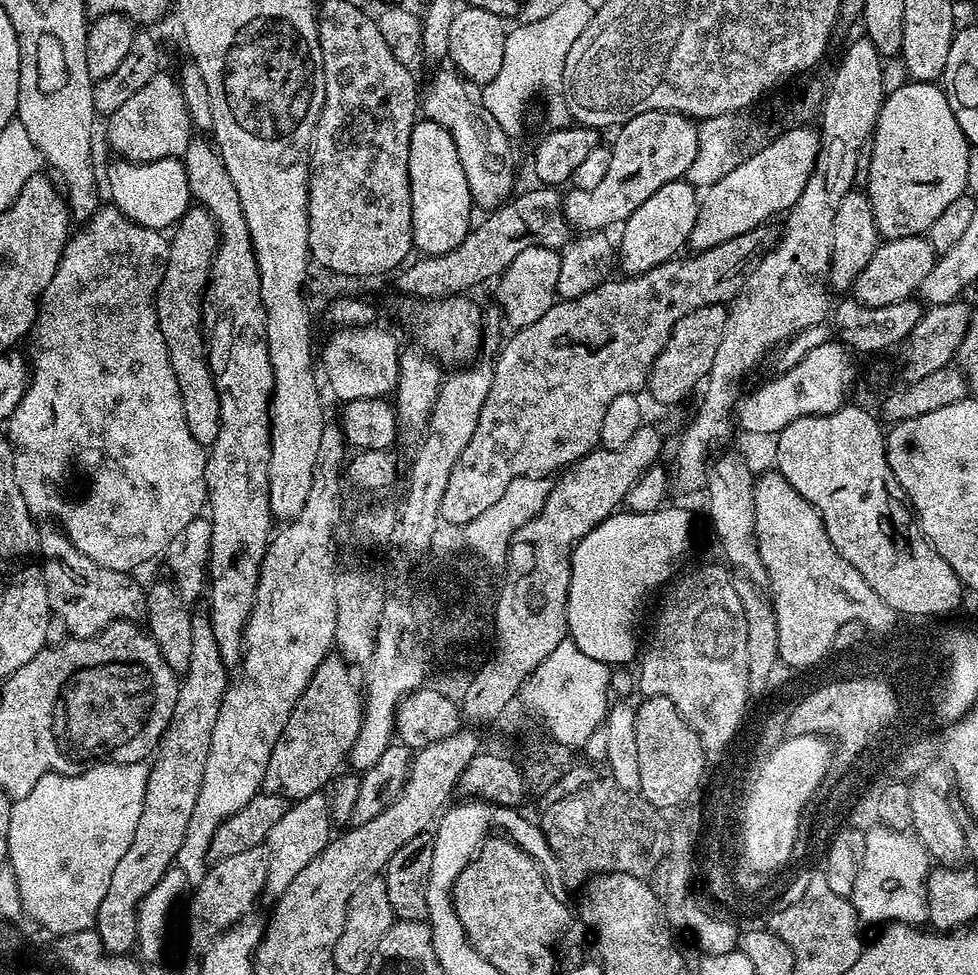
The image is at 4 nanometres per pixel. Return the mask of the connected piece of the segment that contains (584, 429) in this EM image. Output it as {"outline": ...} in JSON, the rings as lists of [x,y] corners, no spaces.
{"outline":[[[761,226],[750,230],[746,234],[738,234],[738,238],[730,238],[718,246],[707,248],[705,252],[696,252],[692,254],[689,260],[673,258],[667,260],[664,264],[654,266],[650,270],[638,272],[624,278],[628,280],[609,278],[603,284],[598,285],[588,293],[584,293],[576,300],[561,299],[559,302],[552,304],[550,310],[546,310],[546,314],[542,314],[542,318],[538,318],[538,322],[534,322],[525,328],[515,329],[511,333],[513,336],[505,342],[504,349],[501,350],[500,357],[497,358],[496,364],[494,363],[492,368],[490,394],[486,394],[486,403],[482,406],[482,414],[478,414],[478,426],[474,426],[474,438],[470,438],[470,442],[466,442],[466,450],[462,450],[462,458],[458,458],[458,462],[446,482],[446,494],[442,494],[442,518],[446,522],[454,523],[457,526],[471,525],[490,506],[493,506],[494,502],[498,502],[512,479],[551,477],[551,472],[557,471],[556,473],[559,473],[561,470],[575,464],[576,461],[581,460],[587,452],[593,451],[599,445],[602,417],[606,414],[610,402],[614,402],[614,398],[618,398],[620,394],[639,393],[647,385],[648,375],[654,366],[654,358],[658,358],[658,354],[662,354],[662,350],[666,346],[666,342],[677,322],[682,318],[686,318],[686,314],[690,314],[702,306],[710,306],[711,304],[727,305],[732,301],[742,290],[742,286],[746,286],[746,278],[750,278],[750,274],[754,274],[754,266],[758,266],[762,262],[762,258],[772,250],[777,239],[777,229],[772,229],[772,226]]]}

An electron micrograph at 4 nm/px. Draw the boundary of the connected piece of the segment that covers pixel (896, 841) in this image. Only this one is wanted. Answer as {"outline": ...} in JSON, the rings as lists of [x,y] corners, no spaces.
{"outline":[[[875,827],[864,832],[866,854],[862,854],[862,870],[858,870],[858,882],[854,882],[850,897],[854,910],[865,925],[923,925],[928,920],[930,857],[915,835]]]}

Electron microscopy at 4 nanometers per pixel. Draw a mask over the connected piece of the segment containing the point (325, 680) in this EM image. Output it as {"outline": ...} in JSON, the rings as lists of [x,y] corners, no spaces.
{"outline":[[[330,654],[314,670],[314,678],[298,698],[266,765],[263,791],[289,802],[327,789],[340,768],[351,757],[352,747],[363,724],[365,705],[356,693],[356,680],[347,660]]]}

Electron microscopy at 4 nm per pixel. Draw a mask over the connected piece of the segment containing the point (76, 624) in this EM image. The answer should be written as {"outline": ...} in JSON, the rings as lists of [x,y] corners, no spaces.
{"outline":[[[48,526],[53,528],[43,529],[40,532],[40,568],[44,571],[44,585],[46,586],[46,594],[48,595],[48,605],[52,607],[52,616],[55,619],[61,620],[66,626],[68,636],[72,638],[79,638],[81,636],[96,636],[102,630],[106,630],[106,626],[113,624],[115,620],[131,620],[133,622],[140,622],[146,616],[146,592],[140,584],[135,580],[135,575],[127,572],[119,572],[118,570],[110,570],[106,566],[98,566],[98,562],[90,562],[90,558],[86,558],[86,554],[82,554],[80,550],[72,542],[70,538],[64,535],[63,531],[56,526]]]}

